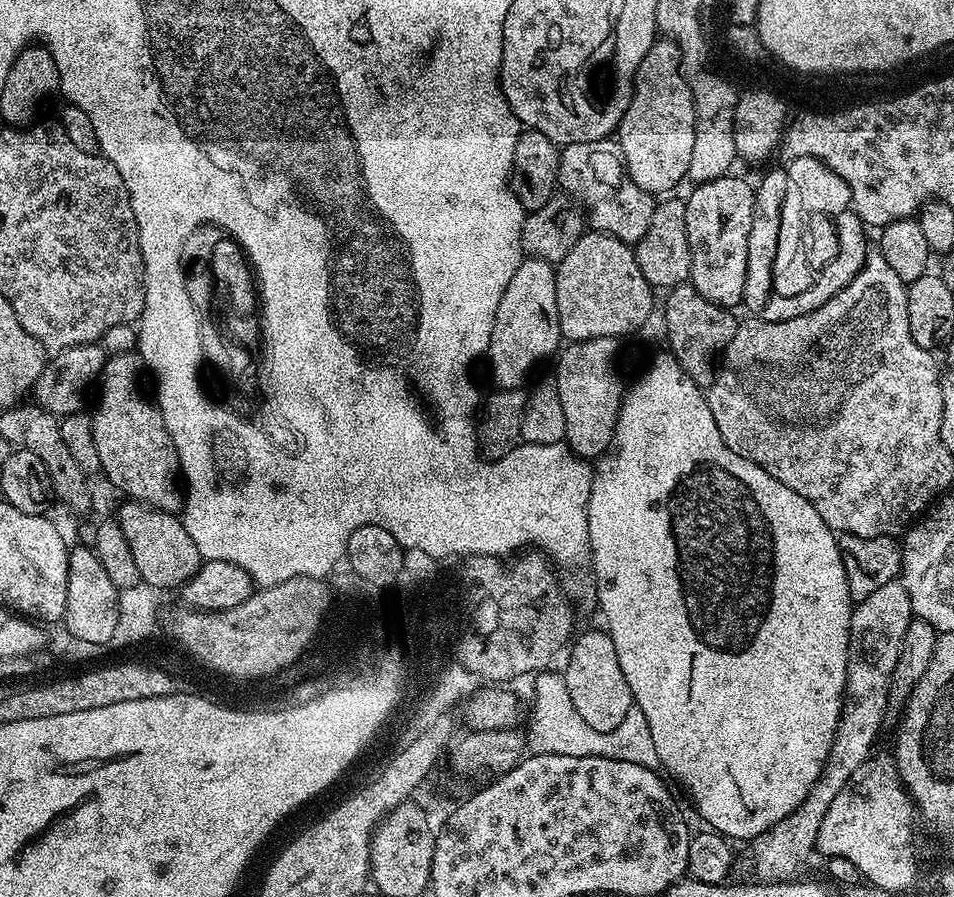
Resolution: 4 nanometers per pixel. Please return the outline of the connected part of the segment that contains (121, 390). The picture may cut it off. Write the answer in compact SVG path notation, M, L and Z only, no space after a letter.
M139 351L123 352L117 356L108 356L104 362L104 370L100 373L98 389L100 397L96 400L96 409L91 409L92 433L94 446L98 448L100 472L114 487L130 500L139 504L149 504L163 512L179 513L182 508L182 488L178 483L180 463L176 457L174 446L168 437L164 419L160 409L151 399L140 393L140 372L145 371L144 361Z

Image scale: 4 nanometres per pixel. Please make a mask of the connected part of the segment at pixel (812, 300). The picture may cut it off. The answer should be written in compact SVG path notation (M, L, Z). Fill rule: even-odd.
M849 210L844 212L844 220L834 220L834 230L836 230L836 253L832 256L832 261L824 269L815 273L813 284L800 294L793 297L782 297L772 294L768 301L758 311L759 319L766 322L786 322L790 318L798 318L802 314L810 314L822 306L838 290L842 290L858 274L858 270L863 266L865 258L870 251L868 240L864 237L866 233L865 224L859 220L855 212Z

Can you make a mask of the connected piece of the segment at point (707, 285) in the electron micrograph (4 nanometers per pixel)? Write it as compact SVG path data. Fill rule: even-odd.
M735 174L697 183L686 196L686 238L690 246L690 282L718 306L732 310L743 301L746 286L747 242L753 217L754 188Z

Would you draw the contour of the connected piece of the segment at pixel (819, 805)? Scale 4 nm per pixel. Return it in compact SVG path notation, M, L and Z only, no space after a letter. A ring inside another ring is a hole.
M899 579L886 582L886 586L874 590L870 598L859 601L853 607L844 708L840 711L836 737L828 760L824 763L824 773L794 812L778 821L769 832L764 832L751 841L752 872L757 881L795 880L801 875L800 867L816 848L816 834L830 802L834 800L838 790L846 786L850 774L854 774L854 770L858 770L858 766L862 766L862 762L873 755L872 747L876 744L876 735L884 722L884 712L889 711L888 691L898 654L902 654L906 626L910 626L913 619L910 594Z

